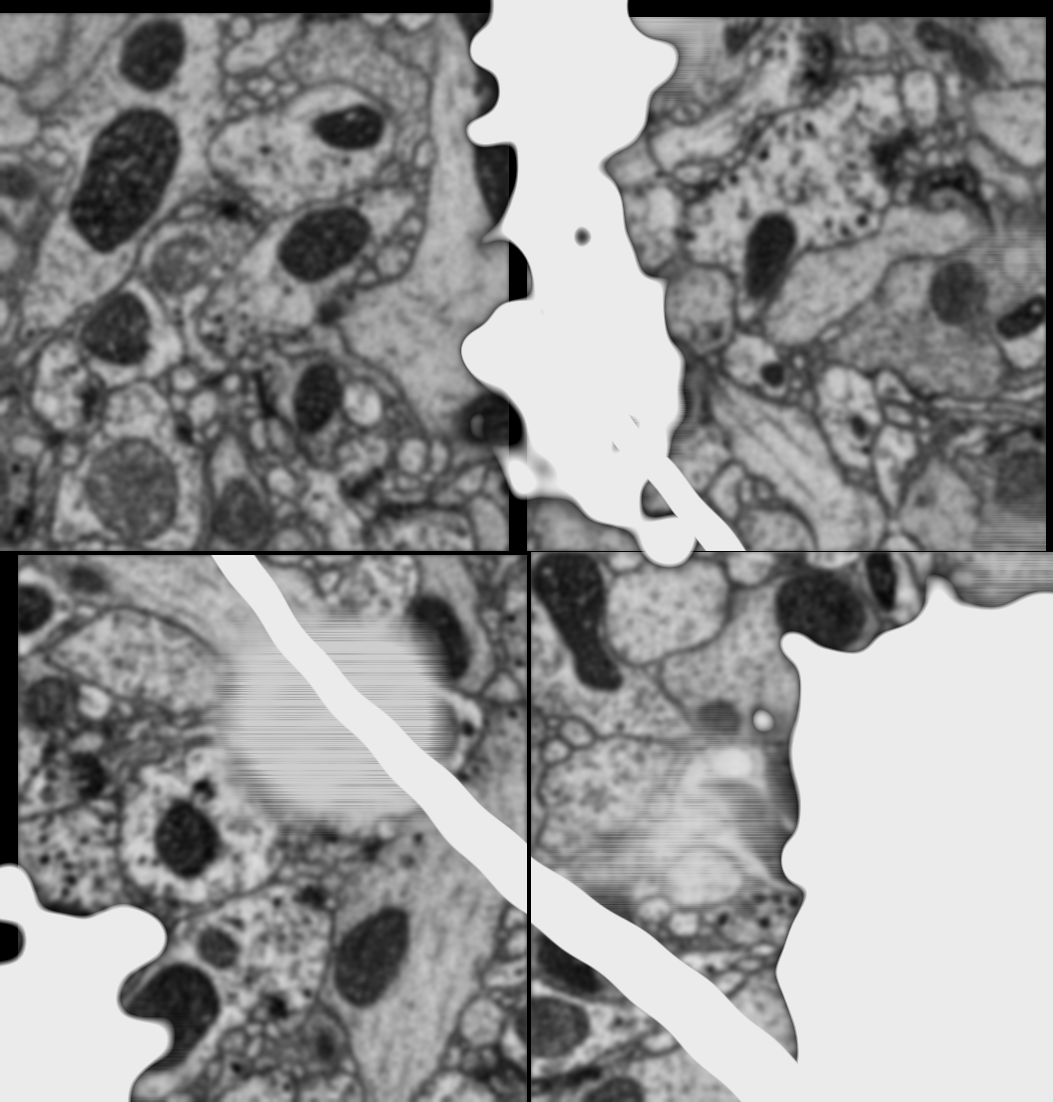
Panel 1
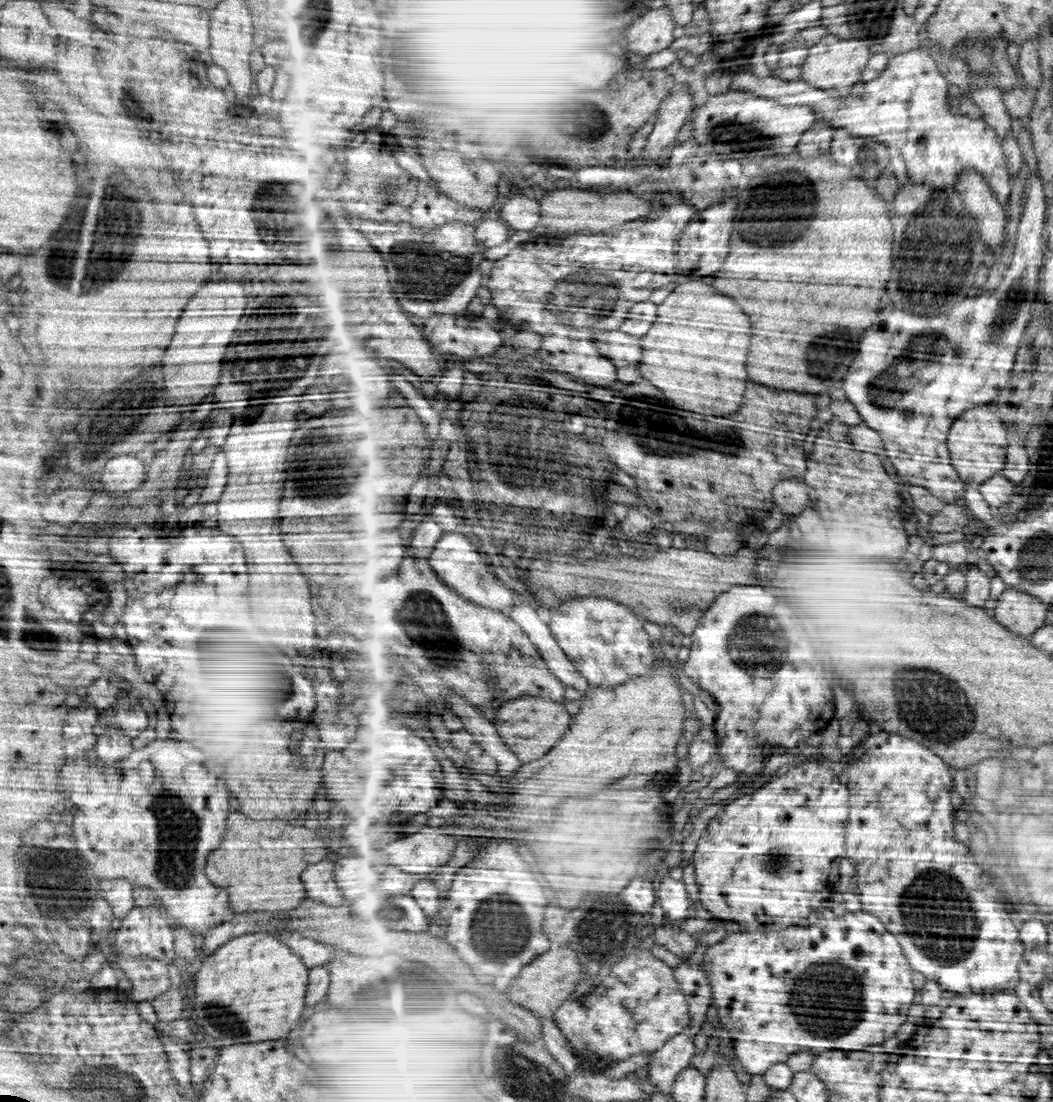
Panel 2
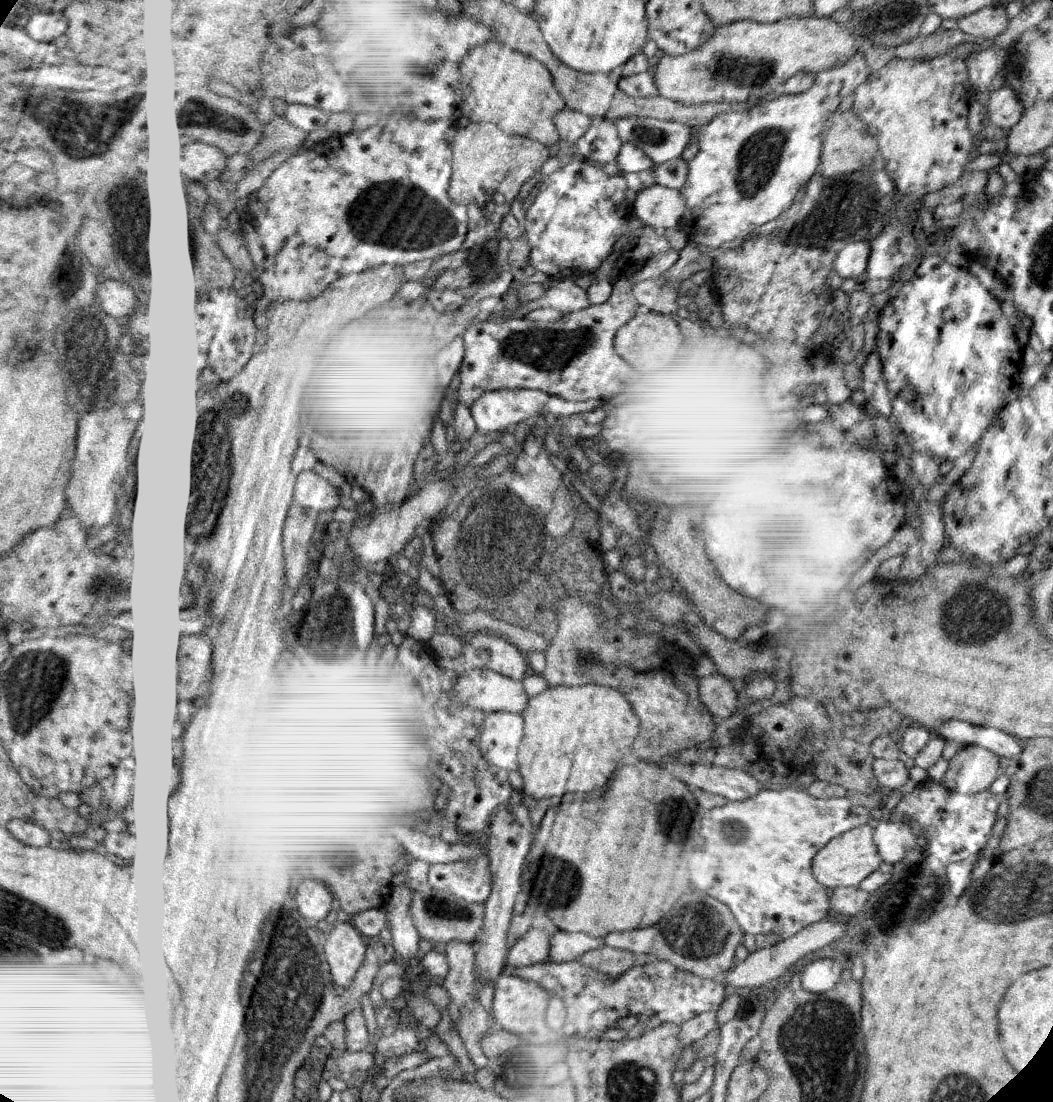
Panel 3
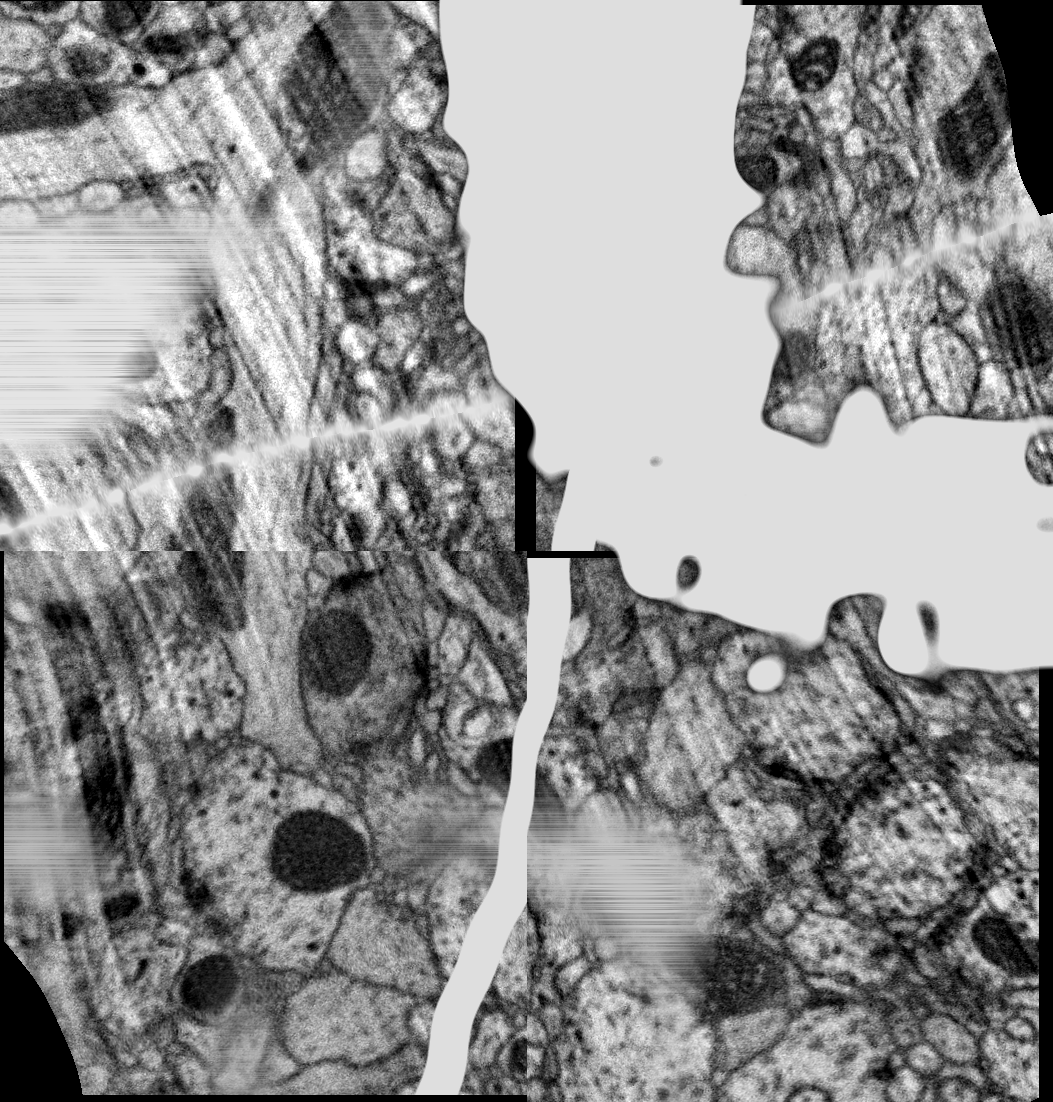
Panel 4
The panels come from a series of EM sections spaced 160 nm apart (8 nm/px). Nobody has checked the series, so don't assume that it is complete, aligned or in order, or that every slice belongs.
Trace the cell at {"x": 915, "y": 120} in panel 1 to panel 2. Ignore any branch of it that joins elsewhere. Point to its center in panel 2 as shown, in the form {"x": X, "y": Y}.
{"x": 121, "y": 473}

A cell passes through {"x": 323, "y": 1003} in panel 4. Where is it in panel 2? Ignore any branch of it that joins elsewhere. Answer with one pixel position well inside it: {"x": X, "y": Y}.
{"x": 261, "y": 864}

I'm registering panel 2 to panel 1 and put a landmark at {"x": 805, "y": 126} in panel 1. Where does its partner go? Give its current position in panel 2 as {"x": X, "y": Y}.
{"x": 135, "y": 588}

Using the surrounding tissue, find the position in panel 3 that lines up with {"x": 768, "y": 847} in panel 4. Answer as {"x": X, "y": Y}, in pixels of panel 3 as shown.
{"x": 825, "y": 343}

